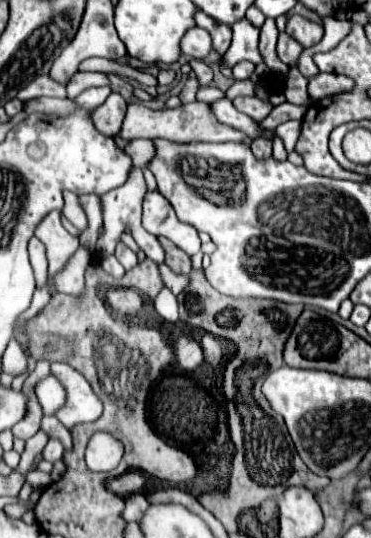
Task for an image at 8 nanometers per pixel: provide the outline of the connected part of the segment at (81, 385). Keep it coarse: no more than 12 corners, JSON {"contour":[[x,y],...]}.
{"contour":[[51,363],[67,403],[55,415],[67,429],[101,417],[101,401],[67,363]]}

